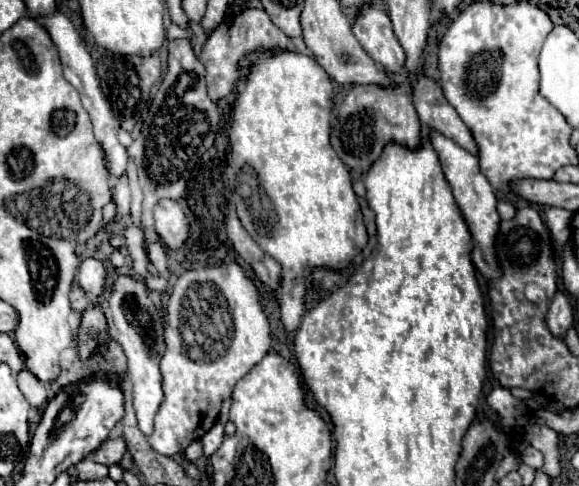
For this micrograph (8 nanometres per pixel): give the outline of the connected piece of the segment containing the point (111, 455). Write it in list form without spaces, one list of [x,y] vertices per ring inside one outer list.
[[[113,439],[105,445],[101,445],[97,449],[97,463],[103,463],[103,465],[115,465],[121,461],[121,457],[125,455],[125,443],[123,439]]]

